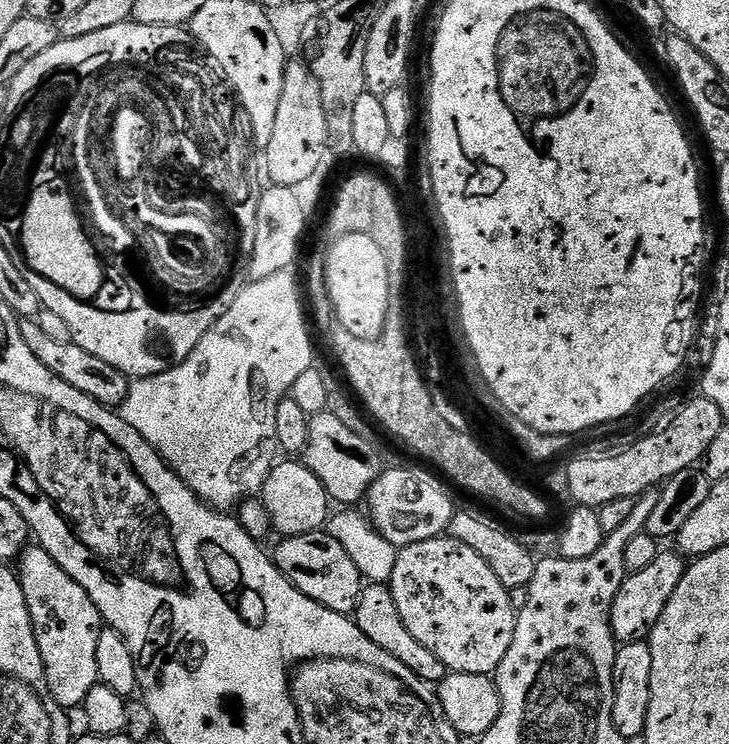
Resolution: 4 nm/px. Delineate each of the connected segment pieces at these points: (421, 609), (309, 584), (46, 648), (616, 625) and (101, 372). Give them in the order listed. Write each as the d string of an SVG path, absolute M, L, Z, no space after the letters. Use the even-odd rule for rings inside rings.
M445 534L399 549L390 587L398 614L402 614L402 622L406 622L406 630L410 630L438 662L446 665L449 672L492 676L502 658L506 658L506 650L510 650L510 642L514 642L518 615L510 604L509 589L502 586L498 574L486 566L486 558L474 554L462 541Z
M321 530L285 537L279 542L275 550L272 550L273 560L296 589L336 613L351 615L355 611L360 593L364 589L364 579L354 558L334 537L326 530Z
M29 546L18 557L18 579L30 618L34 634L38 638L38 650L42 654L44 667L43 687L52 695L51 703L65 710L83 705L86 694L100 683L98 674L98 638L102 627L102 617L98 606L50 558L45 548Z
M662 550L654 563L640 573L628 576L624 580L622 590L618 590L618 598L614 598L612 607L612 633L620 644L629 644L639 640L647 641L651 636L658 618L662 618L662 610L666 610L666 602L678 590L678 582L682 582L686 560L679 551Z
M32 318L21 319L19 321L20 333L22 342L30 346L30 354L34 354L34 358L38 358L38 362L42 362L46 370L62 378L62 382L74 386L74 390L82 390L82 394L94 398L100 404L119 406L124 403L130 383L129 377L114 366L110 366L110 362L102 362L102 358L94 358L90 350L82 350L82 346L78 346L73 340L69 338L55 340L50 333L43 332L36 323L37 321Z

